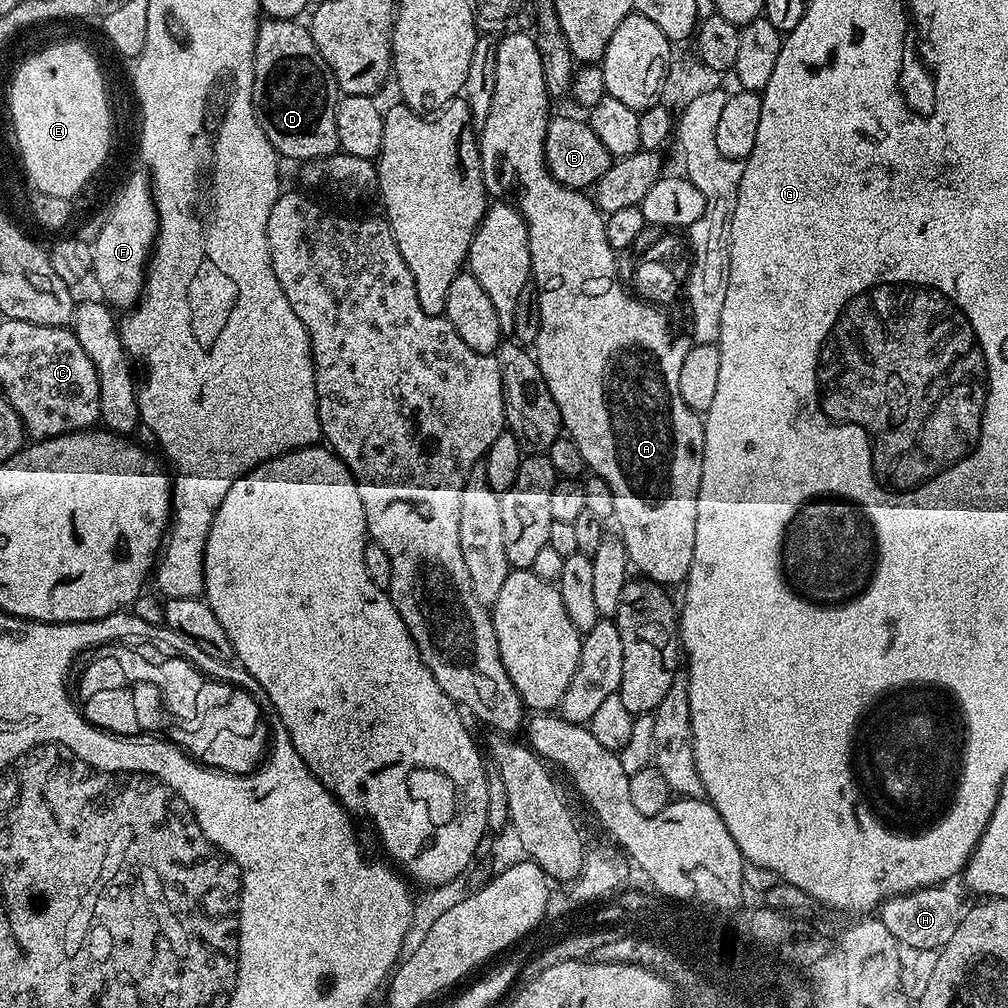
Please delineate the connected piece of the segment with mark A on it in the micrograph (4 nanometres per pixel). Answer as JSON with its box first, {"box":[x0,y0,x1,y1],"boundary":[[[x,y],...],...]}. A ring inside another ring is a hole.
{"box":[478,30,704,585],"boundary":[[[513,30],[509,36],[499,37],[496,45],[496,61],[498,62],[498,82],[494,82],[494,103],[490,105],[490,114],[478,132],[480,150],[480,172],[484,175],[484,188],[489,197],[503,198],[519,208],[522,218],[528,227],[528,249],[532,263],[531,279],[538,290],[538,306],[540,307],[540,325],[534,343],[534,355],[542,370],[542,378],[546,378],[546,386],[554,398],[560,411],[560,423],[563,431],[582,450],[582,458],[590,469],[591,475],[601,476],[610,486],[614,494],[614,524],[620,527],[618,539],[626,546],[629,565],[636,568],[645,580],[653,580],[655,584],[683,585],[688,579],[690,562],[694,558],[694,526],[698,526],[698,490],[702,482],[702,466],[704,465],[704,421],[701,413],[690,410],[686,402],[682,402],[682,394],[678,390],[678,373],[682,371],[682,362],[690,347],[690,340],[682,333],[672,333],[668,329],[668,320],[659,312],[659,307],[637,298],[629,289],[624,289],[620,276],[616,273],[617,253],[606,238],[605,213],[597,207],[595,199],[587,191],[579,188],[568,188],[558,182],[550,174],[548,163],[544,157],[544,139],[548,129],[550,97],[546,90],[546,82],[542,78],[542,58],[538,55],[535,35],[524,30]]]}

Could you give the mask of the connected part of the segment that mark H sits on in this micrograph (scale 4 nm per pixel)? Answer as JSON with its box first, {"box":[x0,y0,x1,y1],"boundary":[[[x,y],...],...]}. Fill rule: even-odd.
{"box":[878,885,964,951],"boundary":[[[932,885],[931,888],[891,896],[880,906],[878,917],[903,947],[937,951],[950,940],[964,913],[959,896],[948,887],[950,886]]]}

